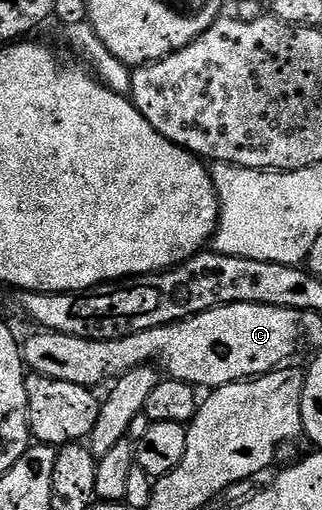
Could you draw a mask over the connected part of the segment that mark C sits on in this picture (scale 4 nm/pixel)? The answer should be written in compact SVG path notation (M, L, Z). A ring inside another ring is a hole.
M233 303L232 305L224 305L223 307L214 307L211 311L205 311L199 315L194 315L191 319L183 319L180 323L171 323L169 327L157 327L151 331L141 331L135 335L124 335L121 339L108 339L99 341L97 339L77 339L71 335L59 335L56 331L46 331L45 333L38 333L42 335L34 335L22 347L22 358L25 366L29 368L35 375L43 375L44 377L52 377L56 381L72 381L81 387L88 387L91 389L97 388L97 383L101 379L109 380L111 377L123 375L126 371L131 371L137 367L145 367L151 361L158 361L154 359L162 359L161 366L166 366L165 374L172 379L179 379L185 383L193 383L195 388L213 389L215 387L223 387L229 383L237 383L239 381L249 381L257 376L266 375L269 371L277 371L279 367L283 366L294 355L294 350L301 345L301 335L306 331L306 323L303 312L294 311L293 309L284 309L283 307L269 307L268 305L260 305L259 303Z

